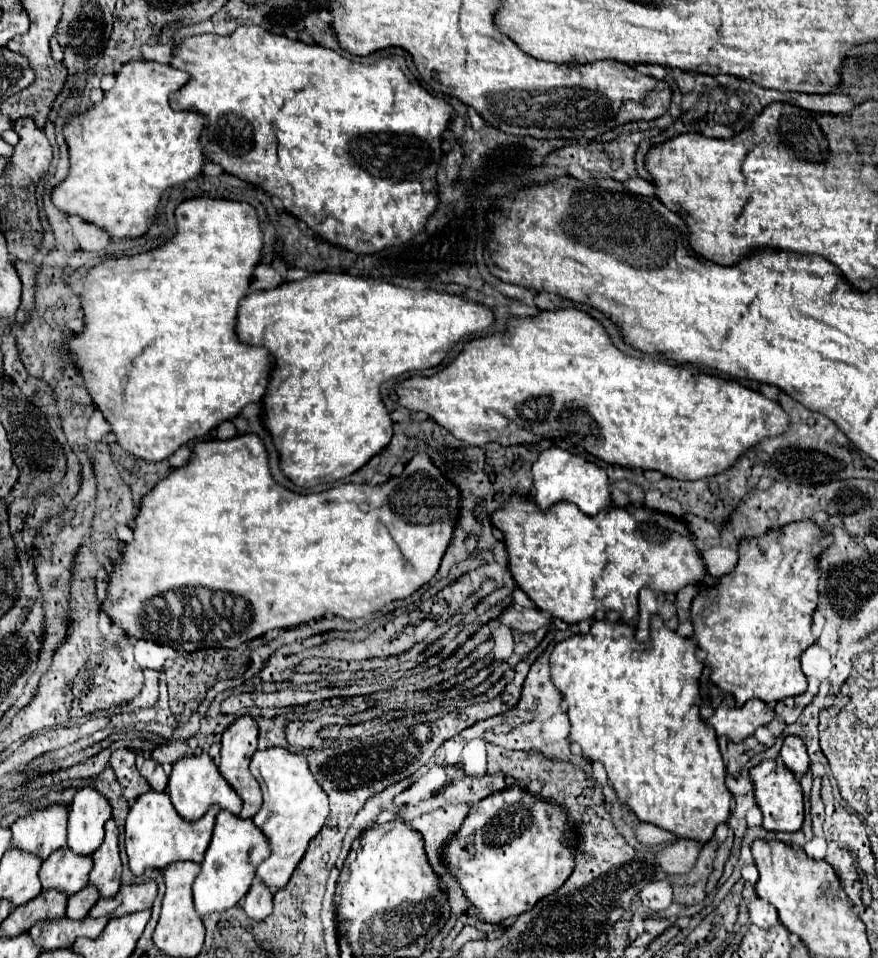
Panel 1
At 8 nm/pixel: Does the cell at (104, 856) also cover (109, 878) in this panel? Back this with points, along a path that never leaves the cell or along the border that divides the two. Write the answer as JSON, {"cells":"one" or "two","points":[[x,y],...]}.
{"cells":"one","points":[[109,867]]}

